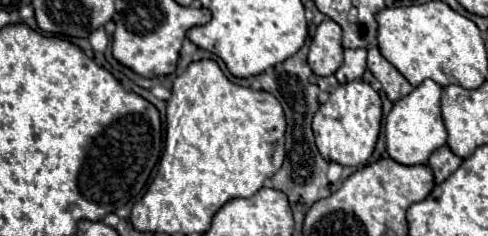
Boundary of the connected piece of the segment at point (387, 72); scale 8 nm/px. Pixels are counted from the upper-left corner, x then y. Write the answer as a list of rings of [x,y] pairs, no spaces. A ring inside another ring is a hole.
[[[378,48],[368,50],[368,70],[382,84],[382,90],[390,102],[398,102],[412,92],[410,82],[378,52]]]

